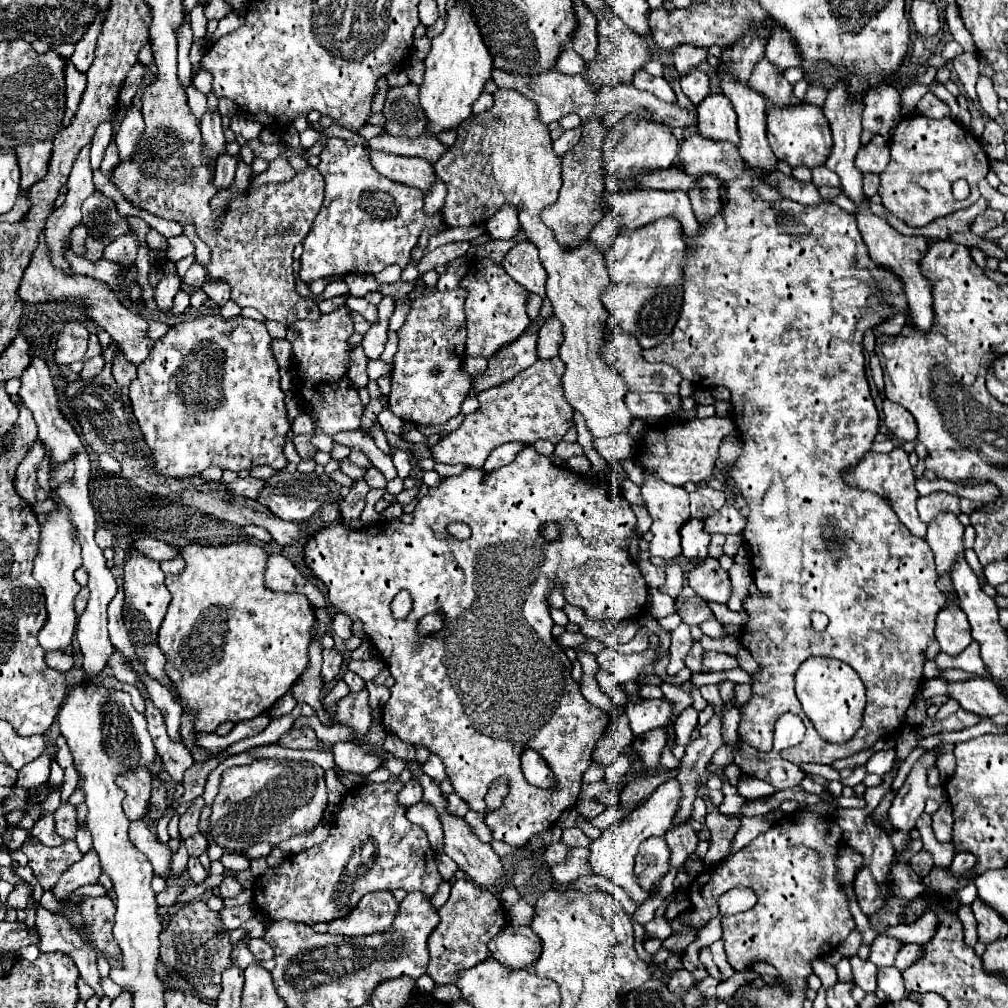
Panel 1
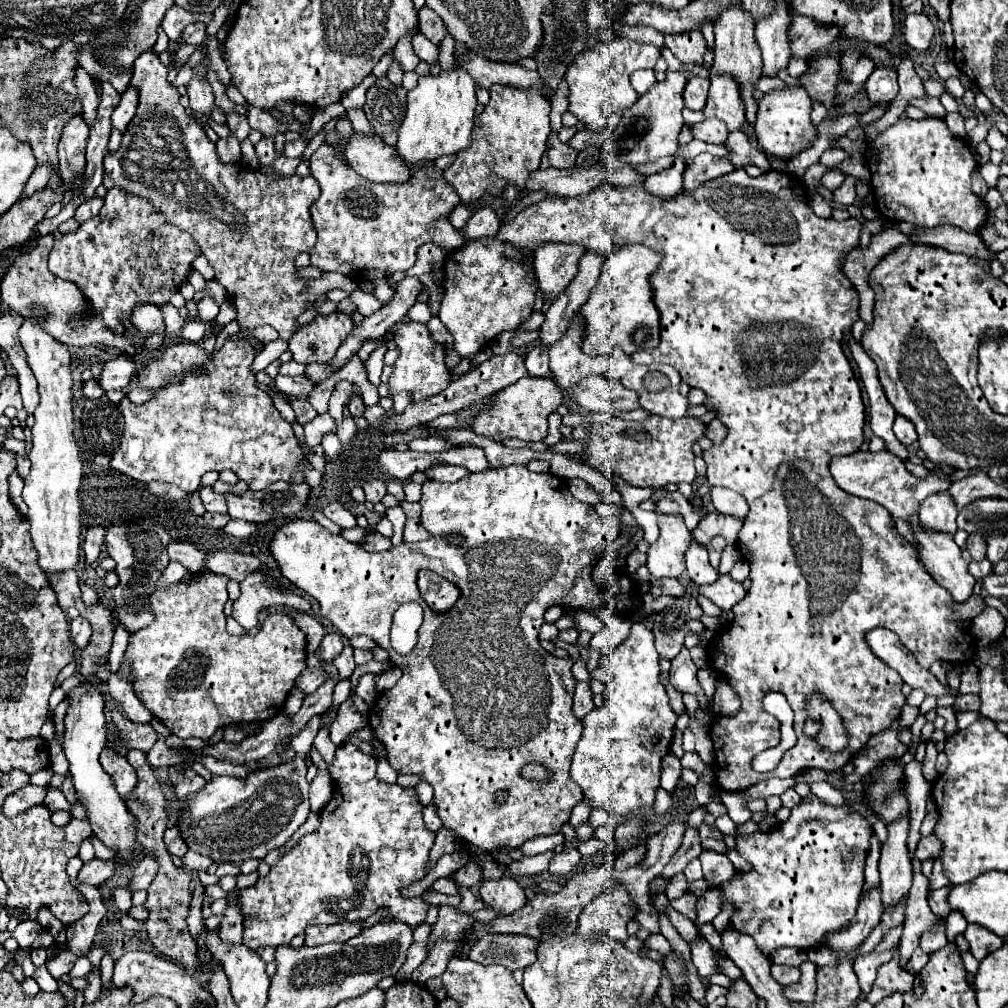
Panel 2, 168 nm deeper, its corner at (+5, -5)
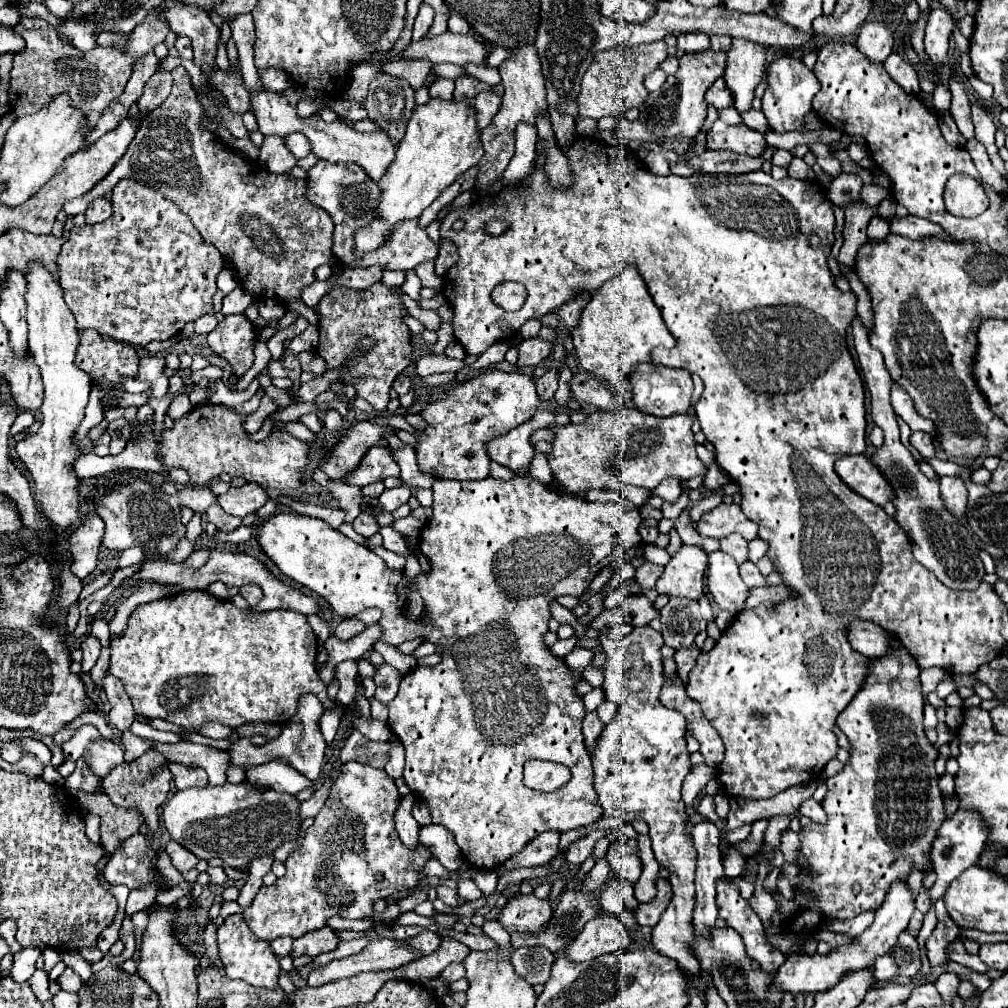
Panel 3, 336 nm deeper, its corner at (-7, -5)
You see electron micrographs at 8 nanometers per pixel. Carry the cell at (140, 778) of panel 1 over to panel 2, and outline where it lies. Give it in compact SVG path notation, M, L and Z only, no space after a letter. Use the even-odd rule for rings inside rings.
M104 748L100 754L100 764L110 774L110 778L114 780L118 794L130 796L138 778L136 778L136 770L128 764L124 754L114 752L114 748Z

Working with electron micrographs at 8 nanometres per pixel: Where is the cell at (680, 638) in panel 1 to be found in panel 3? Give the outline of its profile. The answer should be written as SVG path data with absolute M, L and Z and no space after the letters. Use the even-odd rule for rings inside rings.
M670 598L670 602L660 610L662 620L662 638L664 644L678 650L690 648L696 634L700 632L698 624L702 620L696 600L690 598Z

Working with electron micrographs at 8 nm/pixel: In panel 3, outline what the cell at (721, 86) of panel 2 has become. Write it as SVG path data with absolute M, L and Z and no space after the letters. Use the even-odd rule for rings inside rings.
M734 40L728 50L724 80L732 92L734 108L744 114L752 108L754 90L764 80L766 70L766 48L750 44L748 40Z

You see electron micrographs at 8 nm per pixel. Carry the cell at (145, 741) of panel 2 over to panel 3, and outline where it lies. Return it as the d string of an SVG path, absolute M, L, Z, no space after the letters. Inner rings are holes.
M124 730L122 732L122 738L120 738L120 744L124 748L126 762L132 762L132 760L140 758L146 750L150 750L156 742L154 740L148 740L148 738L140 738L140 736L132 734L132 730Z

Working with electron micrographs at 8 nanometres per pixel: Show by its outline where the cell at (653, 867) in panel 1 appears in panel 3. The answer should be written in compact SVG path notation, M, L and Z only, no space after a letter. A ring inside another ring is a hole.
M612 844L606 860L610 862L612 872L628 882L636 882L642 874L642 860L636 854L628 854L626 844Z

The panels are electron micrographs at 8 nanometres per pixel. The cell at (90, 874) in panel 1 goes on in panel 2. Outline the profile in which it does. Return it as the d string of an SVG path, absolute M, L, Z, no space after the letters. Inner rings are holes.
M94 858L92 862L82 866L82 870L78 874L78 880L84 882L84 884L100 886L106 880L110 880L114 874L116 874L116 860L114 858L112 860L98 860L98 858Z

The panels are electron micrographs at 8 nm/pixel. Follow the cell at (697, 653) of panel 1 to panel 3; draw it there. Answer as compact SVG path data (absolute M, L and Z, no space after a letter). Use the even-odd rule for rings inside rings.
M692 644L692 648L680 648L674 654L674 660L676 660L676 666L678 666L678 676L684 682L684 686L688 684L688 674L696 664L698 654L700 654L700 648L696 644Z

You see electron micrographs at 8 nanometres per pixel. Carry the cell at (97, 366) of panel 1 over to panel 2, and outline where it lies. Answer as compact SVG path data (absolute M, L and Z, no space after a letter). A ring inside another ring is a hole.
M120 356L114 360L108 360L102 368L100 386L108 390L126 390L130 380L138 374L138 364L132 358Z

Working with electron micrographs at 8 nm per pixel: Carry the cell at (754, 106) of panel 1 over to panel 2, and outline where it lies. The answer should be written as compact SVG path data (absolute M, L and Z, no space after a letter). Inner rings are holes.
M734 4L718 16L718 20L714 22L714 34L716 34L716 46L714 46L716 58L714 58L712 74L728 72L738 80L738 84L742 86L742 98L746 102L746 118L750 120L750 124L754 124L758 102L752 98L752 92L754 92L754 82L762 76L760 74L762 72L762 54L758 52L758 44L754 40L754 20L750 20L750 16L746 16L746 12L742 12L740 4Z

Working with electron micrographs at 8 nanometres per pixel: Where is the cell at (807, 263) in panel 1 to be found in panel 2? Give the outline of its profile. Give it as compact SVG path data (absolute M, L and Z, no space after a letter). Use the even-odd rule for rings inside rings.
M736 168L730 174L718 176L714 180L708 180L706 184L700 184L700 188L696 188L694 192L682 192L682 196L674 196L674 200L658 200L658 196L650 196L646 192L644 186L626 186L626 188L618 188L612 182L604 182L598 188L594 188L588 194L576 196L576 198L544 198L542 202L536 202L532 206L526 206L524 210L520 210L514 220L510 222L502 222L498 236L492 238L482 238L482 240L466 240L466 244L462 248L458 248L456 252L450 252L446 256L444 262L444 288L446 294L442 298L442 308L440 308L440 320L444 322L444 326L448 328L448 332L454 336L454 350L464 356L470 358L474 356L482 346L486 346L490 340L494 340L500 332L504 330L514 330L520 322L524 322L528 318L528 312L532 312L534 300L536 300L536 290L538 284L534 280L534 274L528 274L528 270L524 268L524 264L516 258L508 258L504 256L504 244L510 244L522 252L536 252L536 248L540 248L540 244L546 242L562 242L562 244L578 244L584 246L590 252L598 252L598 254L606 254L610 256L610 252L622 248L624 244L644 244L648 248L652 248L654 252L658 252L662 256L660 266L654 270L654 274L650 276L650 286L652 286L652 300L660 312L660 344L654 350L644 350L644 352L636 352L630 358L636 364L652 364L652 362L664 362L664 364L672 364L682 380L686 384L690 384L692 388L700 388L706 394L704 406L716 414L716 418L726 426L726 438L720 446L710 446L702 452L702 458L708 464L708 482L710 486L722 486L722 488L730 488L736 490L740 496L744 496L744 500L748 502L748 514L744 518L744 526L738 534L738 550L744 556L744 560L750 564L750 580L752 586L746 594L746 600L742 600L740 604L736 604L732 608L734 612L734 620L730 626L722 628L722 632L718 632L716 642L708 644L708 660L710 660L710 668L730 684L730 688L738 694L738 698L742 700L742 710L736 716L716 716L710 724L710 738L714 742L714 750L716 750L716 760L714 760L714 772L720 776L716 778L716 784L726 790L746 790L750 786L754 786L760 780L768 780L768 778L790 778L796 772L804 770L804 768L822 768L822 770L840 770L842 764L846 764L866 742L872 734L878 734L886 728L890 728L890 724L894 720L898 720L901 715L902 706L904 706L904 694L902 694L903 680L898 676L898 672L894 672L892 668L888 668L884 662L880 662L872 650L866 646L864 636L874 630L874 628L888 628L894 634L898 634L898 638L902 640L902 644L916 656L918 664L924 668L930 668L934 662L960 662L956 658L956 652L960 652L962 646L974 646L972 640L968 638L966 630L962 628L962 624L966 620L976 618L978 614L984 612L986 604L982 600L982 596L970 596L970 600L958 604L954 602L954 598L938 584L934 584L934 580L930 578L928 572L924 572L924 566L920 564L916 550L912 548L912 544L908 544L908 540L904 536L900 536L894 528L892 516L890 512L886 512L886 508L882 508L880 504L874 504L870 500L864 498L856 498L850 496L848 492L844 492L842 488L836 486L836 482L832 480L832 476L828 476L828 464L834 456L846 456L846 454L854 454L858 452L860 444L864 442L864 434L862 434L862 426L864 426L864 404L862 404L862 396L860 396L860 386L854 378L854 372L850 368L848 358L842 352L840 340L842 340L842 332L848 330L856 320L858 320L858 292L854 288L854 284L844 276L844 272L840 270L838 262L842 254L848 254L852 248L858 246L858 236L860 236L860 222L854 218L846 218L846 220L836 220L836 218L818 218L808 200L806 200L806 192L804 186L800 182L800 178L786 174L786 172L776 172L770 170L758 178L752 178L744 172L744 168ZM768 692L780 692L786 696L790 708L794 710L794 732L798 736L798 744L794 748L790 748L788 752L784 752L778 768L774 772L768 774L758 774L752 770L752 758L768 748L774 748L780 744L780 722L768 714L762 708L762 698ZM818 692L820 696L824 696L834 708L836 712L840 712L842 720L844 720L844 728L848 730L848 746L842 752L830 752L826 748L822 748L814 738L804 734L804 722L808 720L808 712L806 712L806 702L808 698Z

